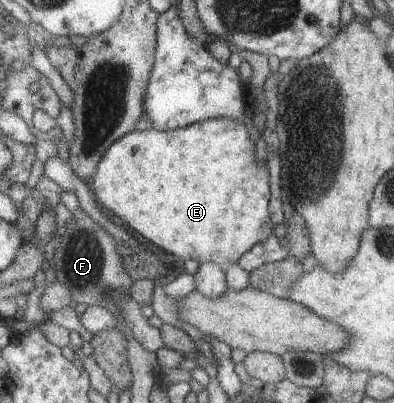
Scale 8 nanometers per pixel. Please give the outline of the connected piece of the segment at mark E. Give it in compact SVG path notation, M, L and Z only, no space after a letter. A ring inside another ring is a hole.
M227 118L208 119L173 130L138 130L108 146L88 181L95 202L119 219L131 234L144 238L179 260L211 262L224 268L271 235L269 176L255 162L255 143L244 124Z

